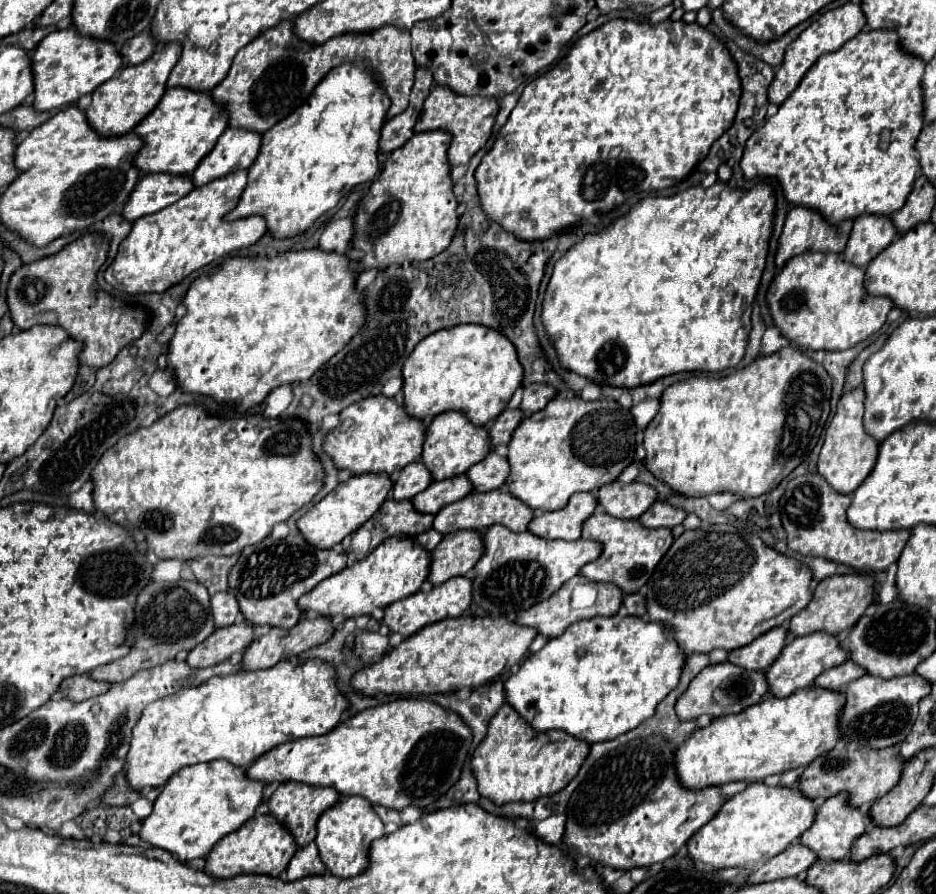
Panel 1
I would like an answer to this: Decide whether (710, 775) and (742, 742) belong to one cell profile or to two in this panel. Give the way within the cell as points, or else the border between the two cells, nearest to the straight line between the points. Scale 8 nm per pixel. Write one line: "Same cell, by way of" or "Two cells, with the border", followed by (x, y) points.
Same cell, by way of (730, 763)

